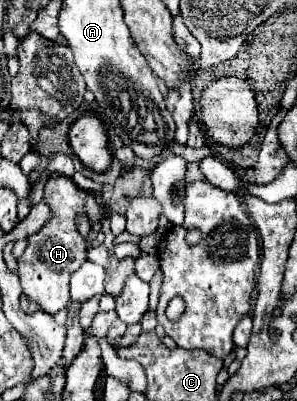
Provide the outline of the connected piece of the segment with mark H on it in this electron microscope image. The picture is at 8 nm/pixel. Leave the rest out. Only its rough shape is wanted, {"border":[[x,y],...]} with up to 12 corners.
{"border":[[51,176],[51,218],[17,258],[23,294],[49,314],[71,304],[87,260],[77,214],[87,192]]}

